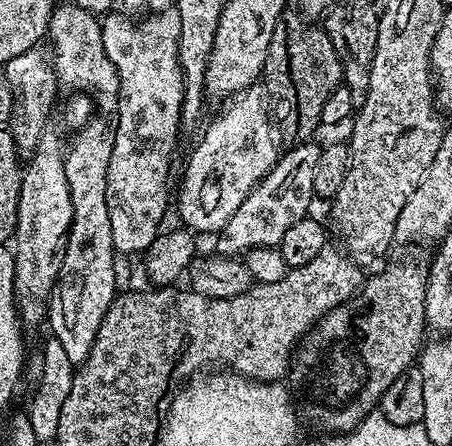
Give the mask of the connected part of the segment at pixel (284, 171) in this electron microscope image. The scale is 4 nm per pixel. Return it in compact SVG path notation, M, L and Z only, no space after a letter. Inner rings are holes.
M298 144L286 149L277 159L277 163L267 172L267 176L258 182L252 192L239 204L235 216L216 235L218 255L244 256L255 248L268 246L280 247L287 228L299 224L299 220L310 217L309 205L315 202L315 164L319 164L322 147L314 144Z

